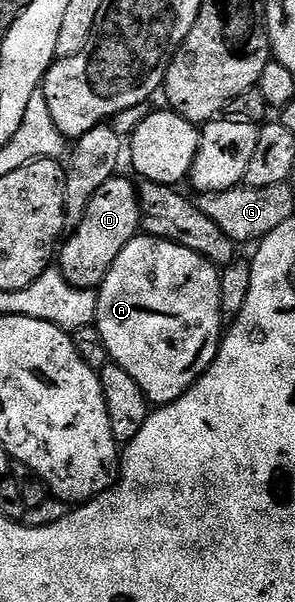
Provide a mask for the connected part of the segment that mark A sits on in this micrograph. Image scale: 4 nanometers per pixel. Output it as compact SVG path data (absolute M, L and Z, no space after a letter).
M144 233L138 234L137 238L129 242L115 257L107 277L101 282L97 291L97 322L95 326L99 329L99 337L103 337L103 345L107 345L107 353L110 360L119 365L119 369L125 370L135 382L139 384L139 389L149 399L150 404L164 405L174 403L187 389L191 389L193 384L202 373L213 363L213 358L217 356L217 349L221 345L223 338L223 316L221 313L221 271L211 261L207 261L199 253L191 253L191 249L183 249L183 245L175 245L166 239L157 239L153 235Z

